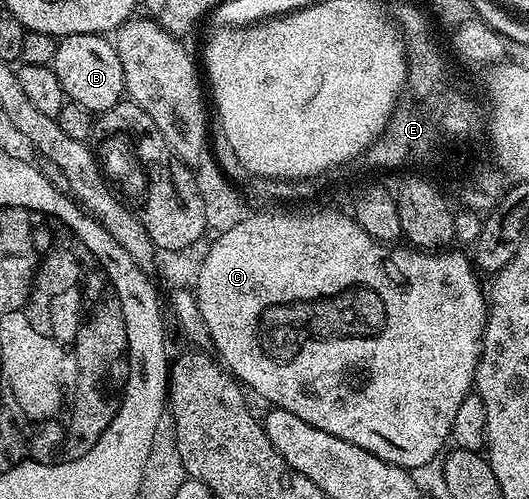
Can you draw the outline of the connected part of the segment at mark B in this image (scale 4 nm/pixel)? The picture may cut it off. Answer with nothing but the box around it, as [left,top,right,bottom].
[51,34,126,112]

